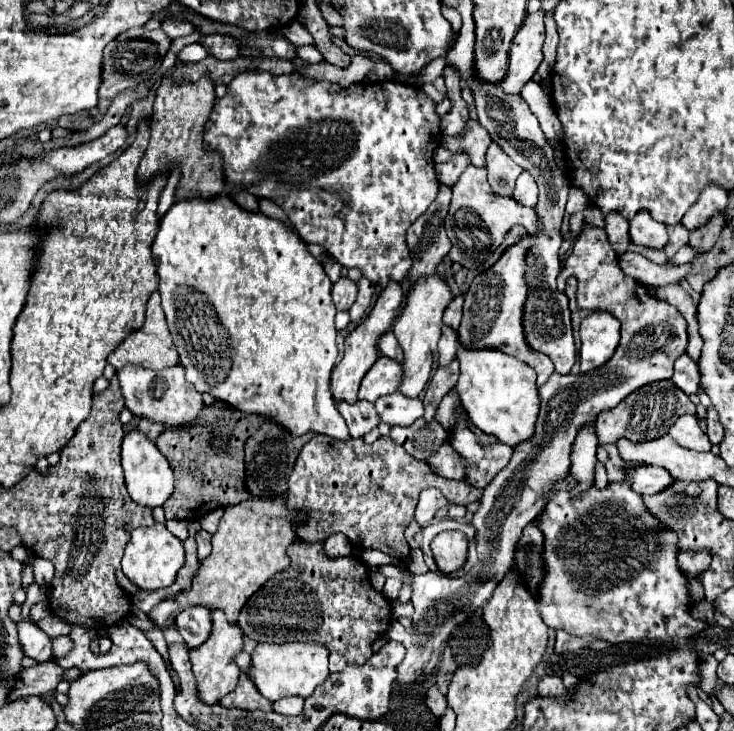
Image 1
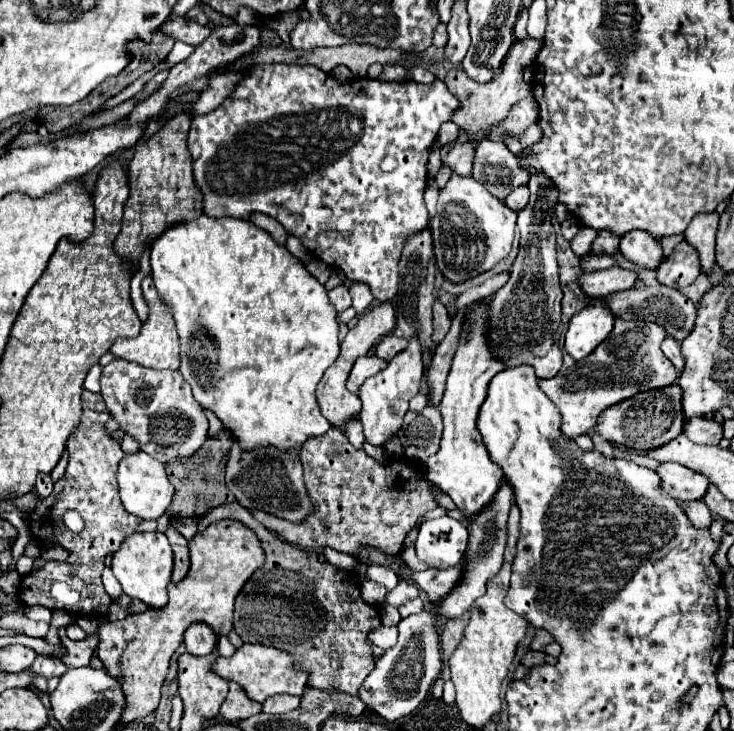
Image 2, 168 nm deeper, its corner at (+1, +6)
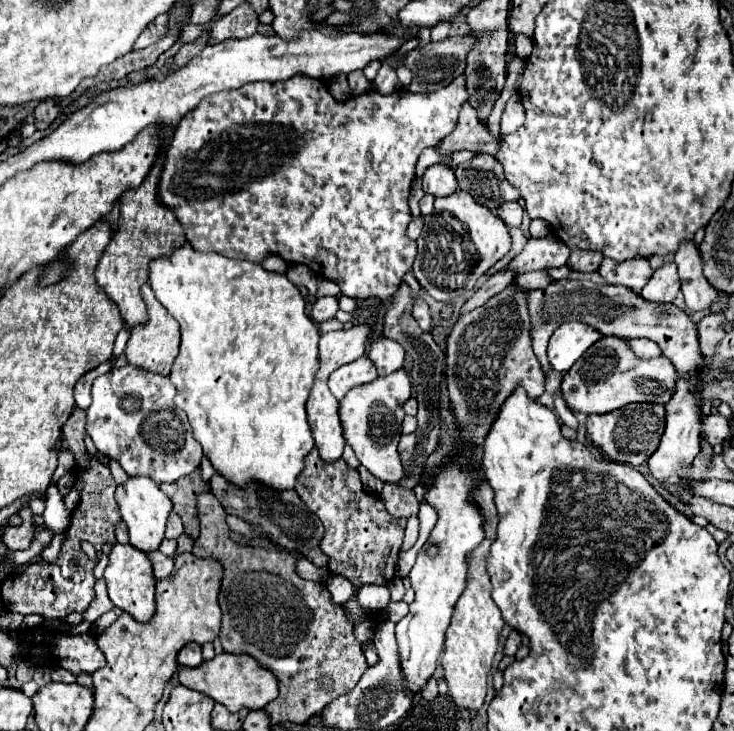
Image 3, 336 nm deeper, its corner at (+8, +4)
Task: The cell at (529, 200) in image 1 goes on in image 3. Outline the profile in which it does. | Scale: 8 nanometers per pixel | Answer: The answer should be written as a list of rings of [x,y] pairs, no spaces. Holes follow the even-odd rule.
[[[502,203],[502,205],[496,209],[496,215],[498,215],[508,227],[520,227],[524,209],[522,209],[518,203]]]

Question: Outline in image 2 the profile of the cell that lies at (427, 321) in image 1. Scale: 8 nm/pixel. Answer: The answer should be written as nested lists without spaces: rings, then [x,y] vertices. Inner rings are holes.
[[[413,335],[409,339],[407,349],[401,351],[399,355],[395,355],[395,359],[389,361],[385,371],[381,371],[379,375],[375,375],[363,383],[363,387],[359,391],[359,399],[363,401],[359,419],[363,423],[365,439],[371,441],[373,445],[381,447],[387,439],[391,439],[399,431],[399,427],[403,423],[403,415],[409,409],[409,401],[419,393],[419,385],[421,385],[423,371],[425,371],[421,357],[423,357],[423,349],[419,343],[419,335]]]

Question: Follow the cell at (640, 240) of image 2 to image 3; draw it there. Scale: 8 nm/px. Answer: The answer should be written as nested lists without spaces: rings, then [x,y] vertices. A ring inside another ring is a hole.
[[[636,257],[636,261],[626,261],[620,265],[614,265],[614,261],[604,259],[598,273],[608,285],[622,285],[634,293],[640,293],[640,289],[652,277],[650,263],[644,257]]]

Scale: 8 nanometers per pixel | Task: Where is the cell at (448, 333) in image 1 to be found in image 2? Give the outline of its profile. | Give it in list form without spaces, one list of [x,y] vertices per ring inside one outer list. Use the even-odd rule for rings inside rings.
[[[437,301],[435,305],[433,305],[433,341],[439,345],[441,341],[443,341],[443,337],[447,335],[447,331],[449,331],[449,327],[451,327],[451,317],[449,317],[449,313],[447,313],[447,309],[445,309],[445,305],[441,303],[441,301]]]

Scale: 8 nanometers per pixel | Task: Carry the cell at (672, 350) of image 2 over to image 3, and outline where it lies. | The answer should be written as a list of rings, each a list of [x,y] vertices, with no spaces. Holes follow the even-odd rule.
[[[628,339],[628,347],[634,351],[636,357],[642,357],[642,359],[652,359],[662,355],[660,347],[648,339]]]

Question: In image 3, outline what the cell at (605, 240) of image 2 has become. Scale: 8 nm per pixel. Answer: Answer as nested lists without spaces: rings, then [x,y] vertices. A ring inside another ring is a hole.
[[[578,249],[578,251],[572,251],[570,253],[570,259],[568,259],[566,265],[572,271],[590,273],[590,271],[596,271],[600,267],[600,261],[602,261],[600,253],[580,253],[580,249]]]

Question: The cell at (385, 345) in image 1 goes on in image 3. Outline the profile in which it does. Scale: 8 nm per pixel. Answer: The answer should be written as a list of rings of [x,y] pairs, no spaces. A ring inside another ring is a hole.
[[[382,337],[370,345],[368,357],[374,361],[374,365],[378,367],[378,375],[382,377],[382,375],[390,375],[402,367],[404,349],[400,349],[400,345],[396,341]]]

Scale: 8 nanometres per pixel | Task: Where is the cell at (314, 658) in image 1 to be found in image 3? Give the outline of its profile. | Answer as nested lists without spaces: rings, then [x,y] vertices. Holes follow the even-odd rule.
[[[220,653],[212,661],[204,661],[196,669],[180,667],[178,681],[180,681],[180,685],[184,685],[188,689],[194,689],[198,693],[212,697],[216,703],[224,705],[230,713],[236,713],[240,709],[248,709],[248,711],[262,709],[268,701],[276,699],[276,695],[278,695],[276,677],[272,677],[272,673],[268,673],[268,669],[260,669],[260,665],[256,665],[256,661],[252,661],[252,657],[248,657],[248,655]]]

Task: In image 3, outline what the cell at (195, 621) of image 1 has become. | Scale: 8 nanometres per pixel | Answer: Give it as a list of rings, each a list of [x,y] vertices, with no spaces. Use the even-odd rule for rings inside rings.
[[[188,643],[180,653],[178,653],[178,663],[182,667],[198,667],[202,663],[202,649],[196,643]]]

